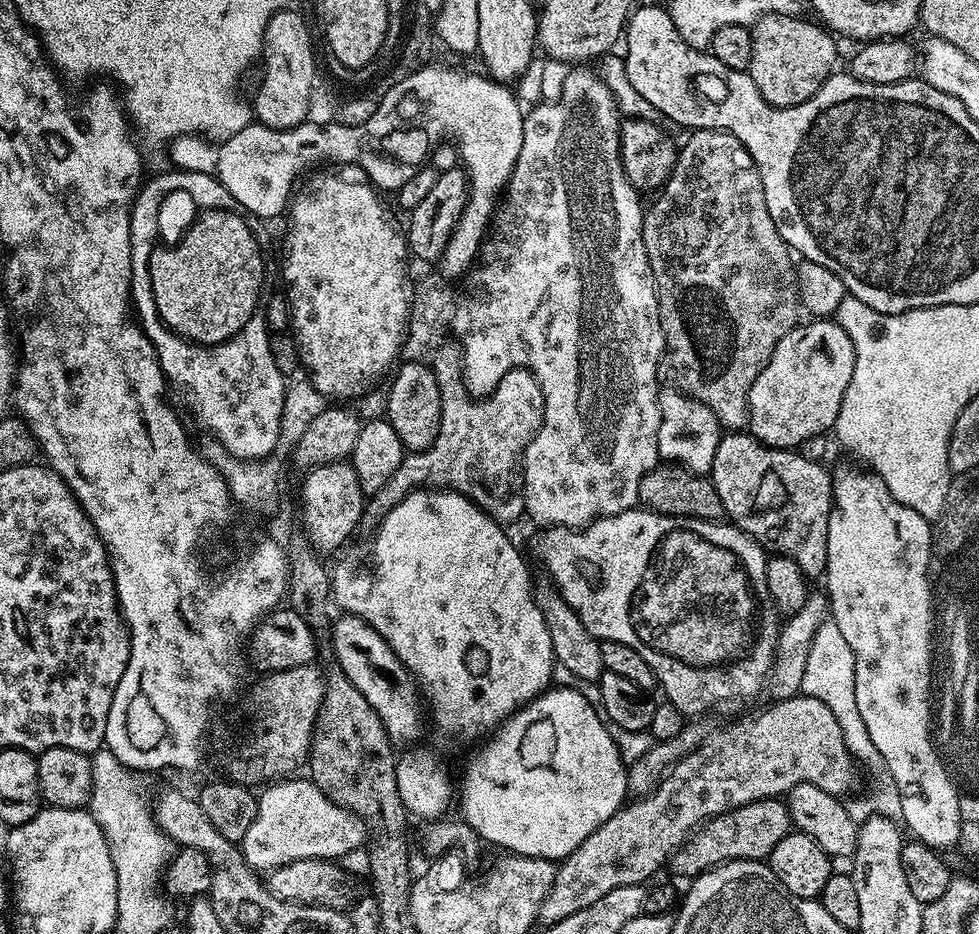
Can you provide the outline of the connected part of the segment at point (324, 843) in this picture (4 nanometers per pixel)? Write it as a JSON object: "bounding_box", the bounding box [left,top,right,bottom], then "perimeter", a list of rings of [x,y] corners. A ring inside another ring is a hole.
{"bounding_box":[242,778,366,870],"perimeter":[[[284,778],[269,783],[259,793],[258,814],[254,822],[250,822],[250,830],[246,830],[242,841],[244,860],[252,868],[271,870],[302,858],[336,862],[341,859],[339,856],[348,856],[365,847],[366,824],[363,820],[336,805],[311,779],[296,779]]]}

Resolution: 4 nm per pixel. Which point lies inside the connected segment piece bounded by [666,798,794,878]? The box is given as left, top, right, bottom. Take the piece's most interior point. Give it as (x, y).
(750, 832)

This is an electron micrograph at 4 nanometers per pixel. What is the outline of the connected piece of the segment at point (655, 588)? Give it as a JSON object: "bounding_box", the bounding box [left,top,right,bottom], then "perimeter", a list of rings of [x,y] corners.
{"bounding_box":[626,516,778,670],"perimeter":[[[672,516],[674,526],[666,530],[648,552],[638,584],[630,590],[626,604],[626,620],[636,636],[636,644],[646,650],[662,654],[678,664],[686,664],[692,670],[728,670],[734,664],[750,658],[754,648],[760,644],[768,614],[778,614],[776,605],[756,590],[756,582],[746,568],[746,558],[734,550],[720,546],[692,526],[680,522],[695,522],[694,518]]]}

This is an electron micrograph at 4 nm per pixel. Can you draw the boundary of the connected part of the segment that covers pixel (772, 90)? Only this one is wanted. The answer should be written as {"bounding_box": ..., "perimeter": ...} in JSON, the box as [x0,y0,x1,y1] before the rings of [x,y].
{"bounding_box":[746,12,836,108],"perimeter":[[[771,12],[751,25],[752,49],[746,75],[758,86],[758,94],[773,108],[798,106],[825,84],[836,64],[836,44],[833,33],[819,23],[811,24],[797,14]]]}

